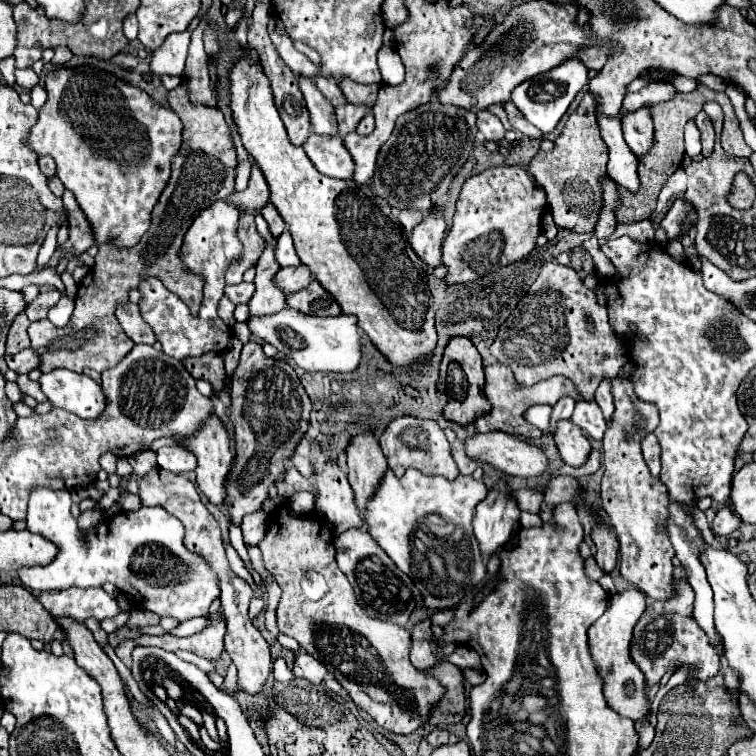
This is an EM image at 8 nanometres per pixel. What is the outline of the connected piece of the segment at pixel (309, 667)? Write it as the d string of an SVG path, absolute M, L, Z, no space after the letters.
M304 650L296 654L296 662L294 662L294 676L296 678L306 678L312 684L320 684L326 674L328 674L326 666L322 662L318 662L314 656L310 656Z

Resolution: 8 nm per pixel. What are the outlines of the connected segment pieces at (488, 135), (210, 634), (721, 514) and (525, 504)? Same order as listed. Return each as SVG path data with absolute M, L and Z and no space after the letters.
M488 110L476 112L476 126L484 134L484 138L490 140L490 142L498 142L500 138L504 138L504 126L502 126L502 122L498 120L498 116L494 116Z
M214 612L214 614L208 614L208 626L188 638L174 638L170 634L142 636L138 640L120 644L118 648L115 648L115 653L128 668L132 664L130 652L134 646L158 646L158 648L170 650L170 652L188 650L188 652L194 652L206 660L218 660L224 650L224 634L226 634L226 622L220 612Z
M726 506L726 508L720 508L720 510L716 512L716 518L714 518L712 528L714 528L716 534L730 534L730 532L734 532L740 524L742 524L740 516L734 514L734 512Z
M526 488L526 490L512 490L510 496L518 502L518 508L520 508L520 510L538 514L540 504L542 504L542 492L536 492L536 490Z

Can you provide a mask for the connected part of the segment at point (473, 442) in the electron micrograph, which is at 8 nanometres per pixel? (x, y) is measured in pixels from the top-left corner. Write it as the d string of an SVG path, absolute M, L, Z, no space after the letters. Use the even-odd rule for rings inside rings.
M498 430L466 438L466 456L520 478L540 476L546 470L546 456L538 446Z

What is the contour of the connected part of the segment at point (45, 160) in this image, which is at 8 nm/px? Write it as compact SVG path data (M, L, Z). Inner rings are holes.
M42 156L38 159L38 165L41 172L47 177L51 178L56 174L56 165L50 156Z

